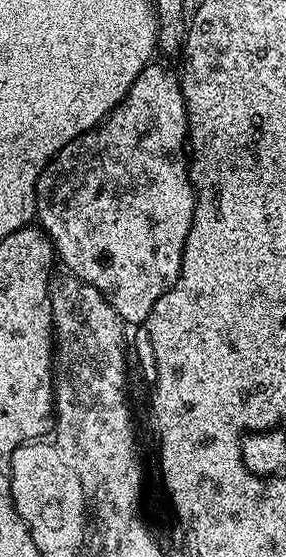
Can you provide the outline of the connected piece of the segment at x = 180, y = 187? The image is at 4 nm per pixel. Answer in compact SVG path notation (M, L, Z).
M151 62L143 69L139 78L135 78L131 90L122 98L121 104L113 109L96 128L75 138L67 146L63 146L63 150L59 150L57 157L41 171L37 179L35 220L41 231L52 241L54 253L59 257L60 263L62 260L69 267L66 269L72 275L95 286L95 290L99 290L99 294L103 294L103 298L107 298L107 302L119 314L121 321L129 326L132 324L144 325L155 302L159 302L159 298L163 298L166 290L179 278L183 262L183 246L187 242L187 234L193 225L193 211L197 201L197 193L193 190L193 178L190 175L191 156L187 151L187 145L190 143L189 119L185 109L185 99L181 93L181 82L174 69L172 72L171 69L164 68L163 65L157 63Z

